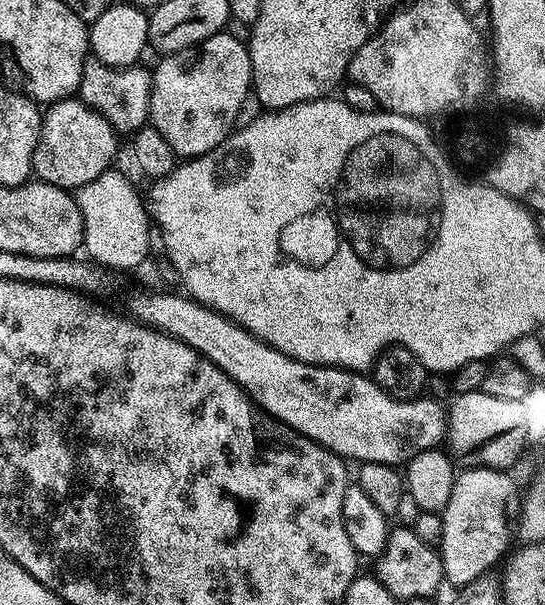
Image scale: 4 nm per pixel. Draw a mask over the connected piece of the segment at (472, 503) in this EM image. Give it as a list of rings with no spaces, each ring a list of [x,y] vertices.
[[[470,466],[461,471],[451,489],[451,501],[440,512],[443,533],[439,544],[441,567],[445,570],[444,582],[460,589],[475,581],[484,571],[492,571],[498,565],[501,554],[509,547],[511,535],[511,511],[509,498],[513,495],[513,483],[505,471],[493,471],[489,467]]]

